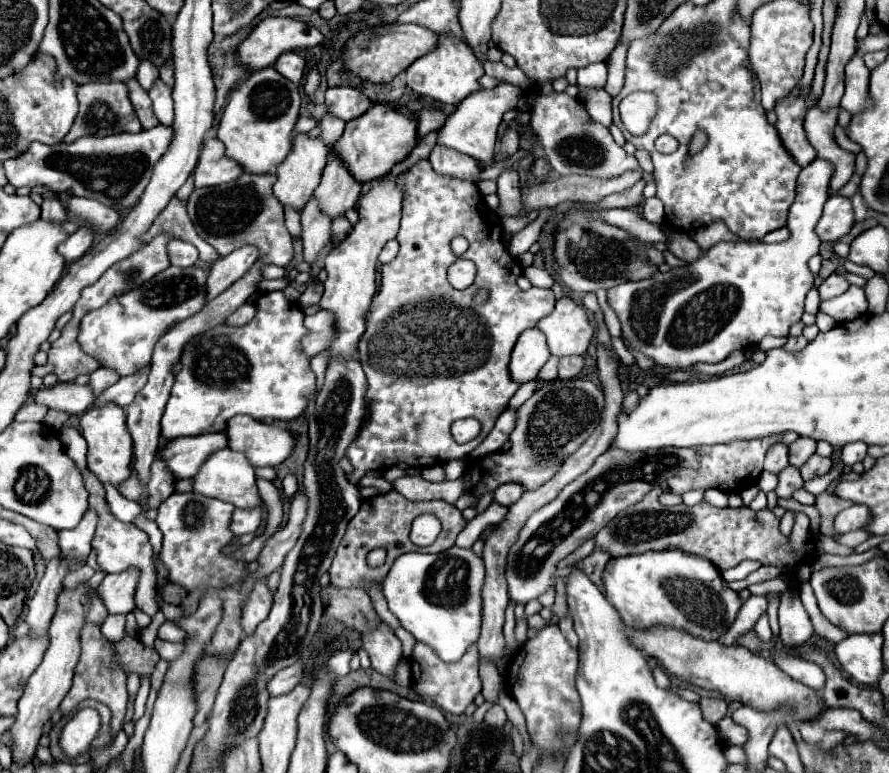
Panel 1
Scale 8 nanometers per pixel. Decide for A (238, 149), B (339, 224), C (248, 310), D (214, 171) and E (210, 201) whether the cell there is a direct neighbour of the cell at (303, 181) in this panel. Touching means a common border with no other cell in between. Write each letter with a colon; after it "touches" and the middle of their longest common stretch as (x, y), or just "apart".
A: touches (288, 153)
B: apart
C: apart
D: apart
E: touches (274, 193)

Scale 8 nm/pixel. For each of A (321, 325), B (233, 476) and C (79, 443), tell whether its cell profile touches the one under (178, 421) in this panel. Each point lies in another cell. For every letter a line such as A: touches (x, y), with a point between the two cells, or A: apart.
A: touches (303, 337)
B: apart
C: apart

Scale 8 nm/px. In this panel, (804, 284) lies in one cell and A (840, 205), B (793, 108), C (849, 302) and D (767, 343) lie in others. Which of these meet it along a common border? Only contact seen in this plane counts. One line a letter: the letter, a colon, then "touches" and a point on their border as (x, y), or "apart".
A: touches (818, 221)
B: touches (809, 162)
C: apart
D: touches (770, 335)

